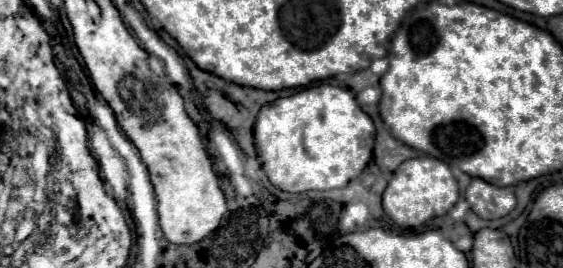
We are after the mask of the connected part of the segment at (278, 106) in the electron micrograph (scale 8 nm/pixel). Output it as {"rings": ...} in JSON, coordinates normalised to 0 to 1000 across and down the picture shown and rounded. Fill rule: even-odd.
{"rings":[[[572,310],[561,325],[544,325],[515,362],[490,369],[480,392],[469,392],[455,444],[451,526],[465,593],[465,623],[483,690],[512,720],[536,720],[554,705],[575,713],[611,698],[622,668],[636,660],[647,638],[664,556],[664,459],[636,399],[622,332]]]}

